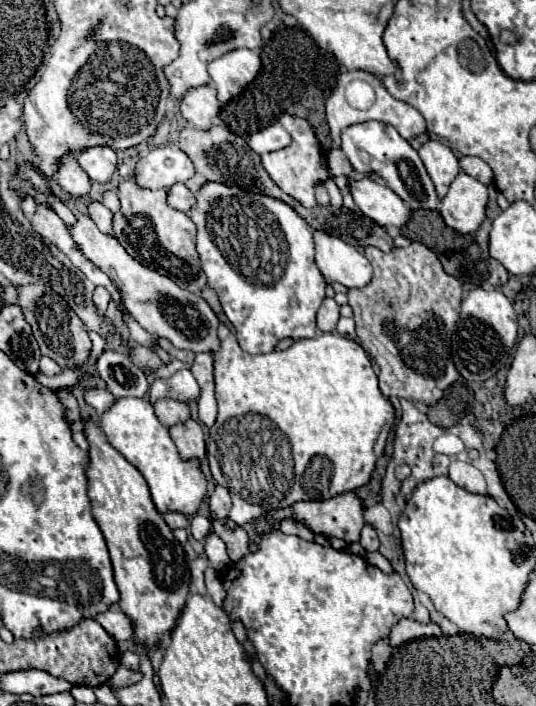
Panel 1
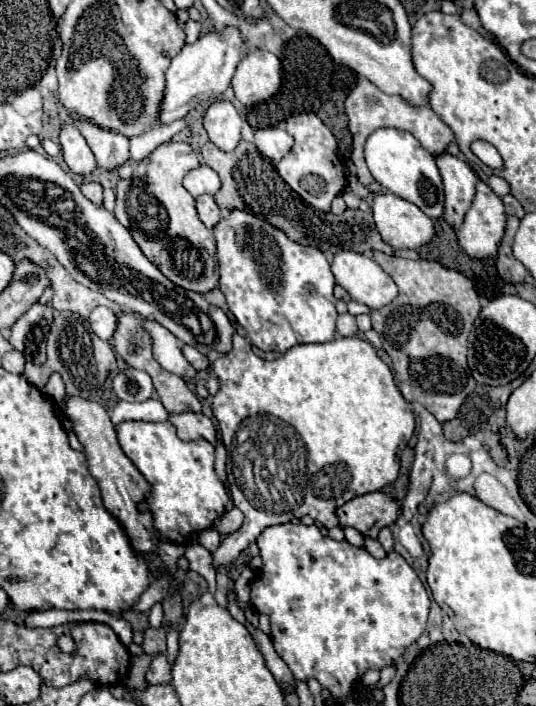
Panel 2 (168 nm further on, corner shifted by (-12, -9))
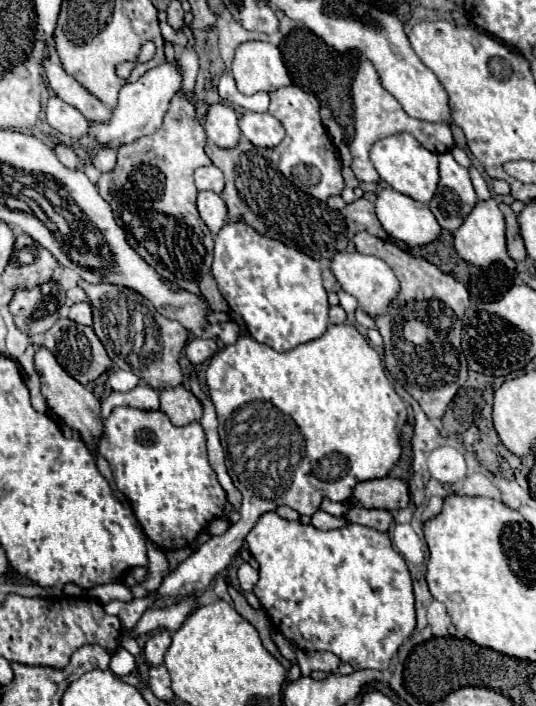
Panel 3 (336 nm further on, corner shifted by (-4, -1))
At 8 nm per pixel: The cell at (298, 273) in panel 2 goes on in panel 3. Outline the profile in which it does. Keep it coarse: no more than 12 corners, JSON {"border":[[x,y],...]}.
{"border":[[246,223],[212,275],[250,335],[290,351],[324,335],[320,263]]}

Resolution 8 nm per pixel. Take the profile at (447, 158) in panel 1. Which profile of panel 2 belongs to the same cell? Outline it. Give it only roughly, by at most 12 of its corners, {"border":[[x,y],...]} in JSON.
{"border":[[438,155],[446,193],[444,219],[464,221],[476,175],[462,159]]}

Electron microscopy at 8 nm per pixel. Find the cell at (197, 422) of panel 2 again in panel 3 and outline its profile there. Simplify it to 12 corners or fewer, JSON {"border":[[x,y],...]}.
{"border":[[184,385],[160,391],[160,409],[178,427],[200,421],[202,405]]}

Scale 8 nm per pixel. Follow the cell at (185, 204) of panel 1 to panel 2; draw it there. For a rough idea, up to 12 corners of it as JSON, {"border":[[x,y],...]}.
{"border":[[212,195],[196,197],[200,221],[212,229],[222,217],[222,209]]}

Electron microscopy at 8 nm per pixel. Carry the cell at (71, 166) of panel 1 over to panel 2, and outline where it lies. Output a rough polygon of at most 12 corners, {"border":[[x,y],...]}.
{"border":[[72,123],[62,125],[60,147],[70,173],[90,179],[90,147]]}

